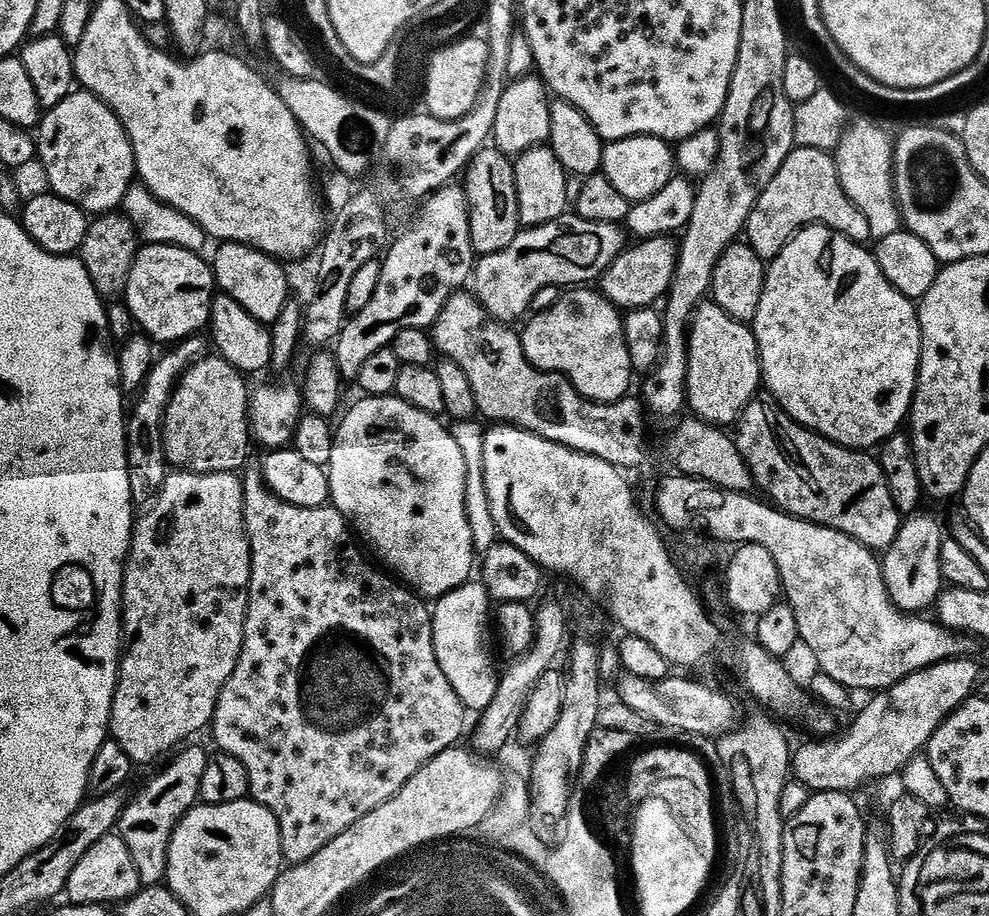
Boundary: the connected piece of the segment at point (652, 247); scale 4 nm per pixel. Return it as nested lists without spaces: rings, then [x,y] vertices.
[[[669,235],[645,239],[636,245],[620,254],[598,284],[600,291],[613,305],[628,312],[657,305],[657,301],[661,301],[671,288],[679,261],[679,243]]]

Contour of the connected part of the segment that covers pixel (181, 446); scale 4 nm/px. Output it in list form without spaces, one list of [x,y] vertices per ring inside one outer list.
[[[216,354],[198,361],[180,377],[164,416],[165,456],[173,469],[202,474],[241,471],[240,467],[248,460],[248,447],[254,444],[248,419],[250,387],[244,380],[247,380],[245,373]]]

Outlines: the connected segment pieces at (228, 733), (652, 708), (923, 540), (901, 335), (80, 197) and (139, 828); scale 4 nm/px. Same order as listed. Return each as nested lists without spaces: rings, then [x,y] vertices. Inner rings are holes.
[[[259,471],[252,472],[249,476],[243,477],[244,481],[244,525],[248,531],[248,541],[252,547],[252,581],[248,587],[248,621],[244,627],[244,648],[240,652],[240,661],[234,670],[234,674],[228,679],[228,687],[224,688],[220,695],[220,701],[216,707],[216,712],[212,716],[210,725],[210,733],[216,739],[216,744],[221,753],[226,756],[238,758],[238,762],[242,762],[242,766],[246,766],[248,771],[248,781],[250,783],[250,796],[257,804],[264,804],[276,816],[276,821],[280,824],[280,837],[284,842],[284,858],[289,865],[304,864],[307,860],[314,858],[326,846],[330,846],[332,842],[342,834],[346,834],[348,830],[353,828],[358,821],[366,818],[366,814],[370,814],[376,808],[381,808],[386,802],[390,802],[390,798],[394,798],[402,790],[402,786],[406,786],[406,782],[410,782],[410,778],[414,778],[414,774],[418,774],[418,770],[422,770],[422,766],[426,766],[438,754],[442,754],[447,748],[455,748],[461,743],[460,735],[464,732],[464,715],[466,709],[464,703],[458,698],[458,694],[454,690],[454,686],[446,678],[446,674],[442,672],[442,666],[439,665],[438,656],[435,653],[435,626],[433,624],[433,609],[424,605],[427,604],[417,593],[403,583],[397,582],[391,575],[385,574],[379,567],[375,568],[370,561],[364,557],[365,549],[352,541],[354,537],[353,529],[350,527],[349,521],[345,520],[344,513],[338,509],[325,506],[322,508],[299,508],[298,506],[290,506],[290,502],[282,502],[282,498],[278,498],[268,489],[264,481],[263,475]]]
[[[672,674],[666,680],[643,680],[637,676],[621,675],[619,699],[661,729],[689,732],[692,738],[727,737],[737,727],[735,702],[704,684],[683,680],[680,676],[683,675]]]
[[[912,514],[900,525],[896,543],[883,553],[882,567],[886,590],[901,612],[909,614],[927,613],[927,608],[939,601],[946,588],[942,574],[942,546],[946,539],[946,528],[936,516]]]
[[[812,224],[809,228],[803,228],[795,238],[788,243],[782,250],[782,254],[778,254],[767,265],[766,275],[764,278],[764,293],[760,299],[758,306],[758,314],[754,321],[754,331],[756,334],[756,345],[760,351],[760,370],[762,373],[763,383],[766,388],[769,388],[771,399],[779,404],[784,412],[791,420],[796,420],[809,432],[816,432],[819,436],[823,436],[825,440],[833,440],[836,444],[840,444],[843,448],[850,448],[853,450],[872,450],[872,447],[883,445],[884,441],[889,440],[891,436],[897,435],[901,431],[900,428],[905,427],[906,421],[909,419],[912,411],[912,399],[916,396],[916,380],[920,377],[920,351],[922,350],[922,334],[920,333],[920,314],[917,305],[913,301],[906,299],[902,293],[899,292],[892,283],[886,278],[886,274],[882,274],[882,270],[878,266],[875,255],[865,245],[856,244],[853,240],[847,240],[841,232],[835,232],[833,228],[827,228],[825,224]]]
[[[73,90],[58,106],[43,113],[38,160],[48,171],[49,189],[89,214],[115,213],[138,176],[136,155],[124,124],[110,106],[87,90]]]
[[[187,748],[175,757],[177,760],[165,772],[158,773],[133,800],[127,803],[124,816],[118,825],[118,835],[126,842],[140,875],[141,885],[144,886],[160,886],[167,881],[168,851],[172,842],[170,828],[176,828],[174,820],[178,818],[178,814],[182,814],[182,810],[186,810],[186,806],[190,806],[190,802],[198,802],[194,799],[194,792],[200,792],[196,776],[206,774],[206,770],[202,768],[206,768],[210,756],[200,748]]]

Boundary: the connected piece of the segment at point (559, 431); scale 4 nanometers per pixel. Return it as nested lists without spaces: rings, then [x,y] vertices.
[[[457,294],[448,300],[448,305],[444,307],[442,314],[436,319],[434,325],[434,348],[443,359],[452,360],[458,366],[462,366],[462,370],[466,374],[466,378],[470,378],[470,386],[474,390],[474,398],[476,399],[476,406],[479,415],[485,416],[486,419],[492,420],[488,422],[499,422],[504,426],[511,426],[513,428],[521,428],[527,432],[538,434],[542,438],[546,438],[550,442],[558,442],[562,446],[566,446],[575,452],[582,454],[590,454],[594,458],[602,458],[602,462],[610,462],[615,468],[621,470],[629,470],[628,468],[636,468],[644,460],[644,416],[646,417],[646,408],[639,399],[632,400],[633,398],[625,398],[623,400],[616,400],[613,404],[599,404],[596,400],[587,400],[573,384],[569,382],[565,376],[557,372],[544,372],[541,368],[535,368],[533,364],[526,358],[524,353],[524,341],[519,331],[511,332],[507,323],[493,320],[488,315],[486,309],[480,305],[480,301],[476,299],[475,295]]]

